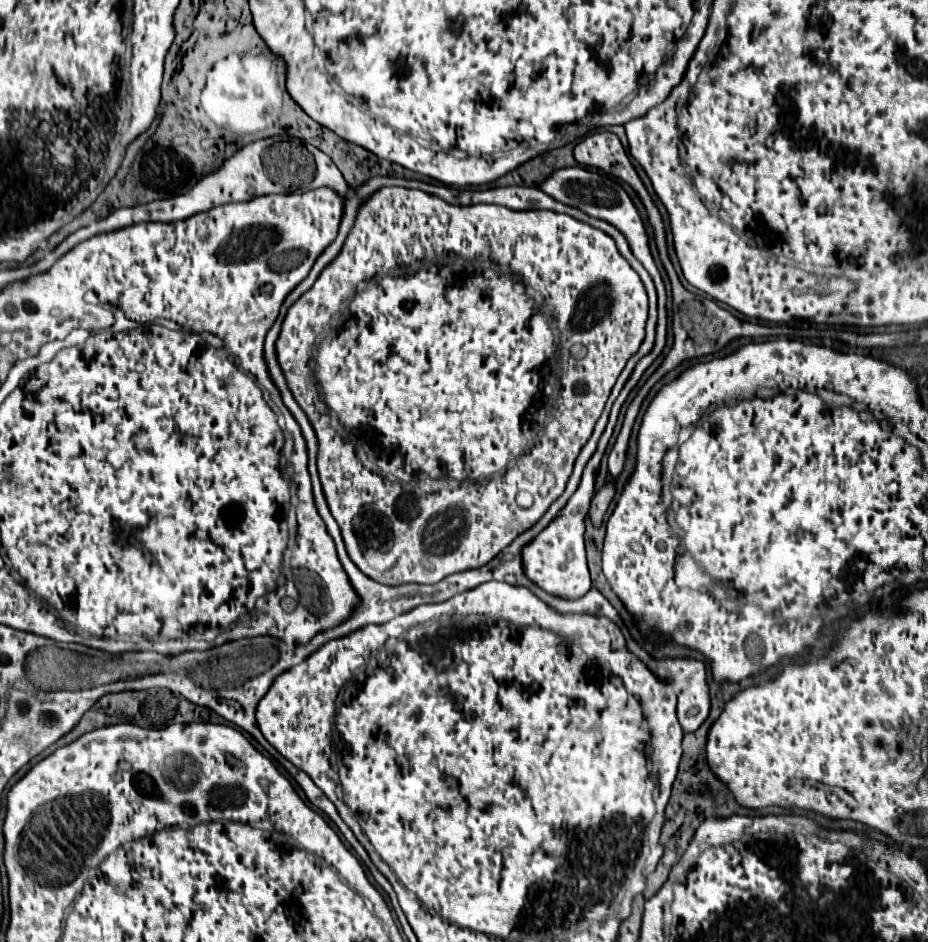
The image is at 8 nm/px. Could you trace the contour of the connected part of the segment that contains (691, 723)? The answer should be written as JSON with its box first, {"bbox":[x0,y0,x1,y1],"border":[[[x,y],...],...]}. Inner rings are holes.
{"bbox":[644,654,710,732],"border":[[[644,654],[644,662],[656,672],[658,676],[666,676],[674,680],[676,694],[678,694],[678,720],[684,728],[684,732],[694,732],[700,728],[700,724],[708,718],[710,712],[710,688],[706,680],[706,666],[700,660],[694,658],[652,658]]]}

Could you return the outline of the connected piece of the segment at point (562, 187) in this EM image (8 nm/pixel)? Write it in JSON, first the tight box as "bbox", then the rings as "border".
{"bbox":[538,166,666,300],"border":[[[574,166],[574,168],[562,168],[562,170],[556,170],[546,182],[542,182],[538,186],[540,190],[552,194],[556,200],[564,202],[564,204],[570,204],[570,206],[576,206],[580,210],[584,210],[586,214],[594,216],[594,218],[602,218],[606,222],[610,222],[612,226],[616,226],[628,240],[634,256],[642,262],[642,266],[648,270],[648,274],[652,276],[654,284],[656,284],[656,290],[658,290],[658,300],[666,300],[666,290],[664,290],[664,282],[662,282],[662,276],[656,268],[656,262],[650,254],[650,246],[648,246],[648,234],[646,234],[646,228],[644,228],[644,222],[642,222],[642,216],[638,212],[638,208],[634,206],[632,198],[628,196],[628,192],[620,186],[618,180],[606,176],[606,174],[598,174],[598,172],[592,172],[592,170],[586,170],[582,166]]]}

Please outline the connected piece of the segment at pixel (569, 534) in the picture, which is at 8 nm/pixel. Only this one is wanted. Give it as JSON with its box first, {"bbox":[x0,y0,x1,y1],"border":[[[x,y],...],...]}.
{"bbox":[524,394,628,598],"border":[[[622,394],[616,402],[614,402],[614,408],[612,408],[612,414],[610,414],[610,422],[608,422],[608,428],[606,432],[602,434],[600,438],[600,446],[598,450],[594,452],[594,456],[588,460],[586,468],[584,468],[584,474],[582,474],[582,482],[578,486],[578,490],[572,494],[572,498],[568,500],[568,504],[558,512],[558,516],[552,520],[552,524],[548,524],[548,528],[544,532],[540,532],[540,536],[536,536],[536,540],[532,540],[532,544],[528,544],[528,548],[524,548],[524,572],[526,576],[536,582],[540,588],[544,588],[546,592],[554,594],[554,596],[562,596],[562,598],[578,598],[578,596],[584,596],[588,590],[590,590],[590,574],[588,574],[588,566],[586,566],[586,550],[585,550],[585,523],[586,516],[588,516],[588,508],[590,508],[590,500],[594,496],[594,482],[596,482],[596,472],[600,468],[600,462],[602,462],[602,456],[606,452],[606,446],[608,446],[608,440],[612,436],[612,430],[614,430],[614,424],[616,424],[616,418],[620,414],[620,408],[624,404],[624,396],[628,394]]]}

